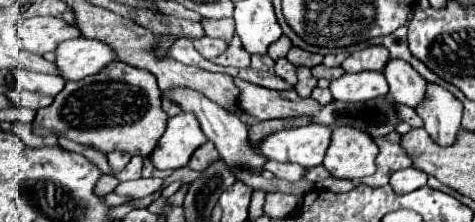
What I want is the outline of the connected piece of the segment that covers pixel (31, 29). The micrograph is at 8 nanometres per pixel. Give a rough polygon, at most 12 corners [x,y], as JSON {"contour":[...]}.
{"contour":[[60,17],[18,25],[20,49],[44,55],[80,31]]}

